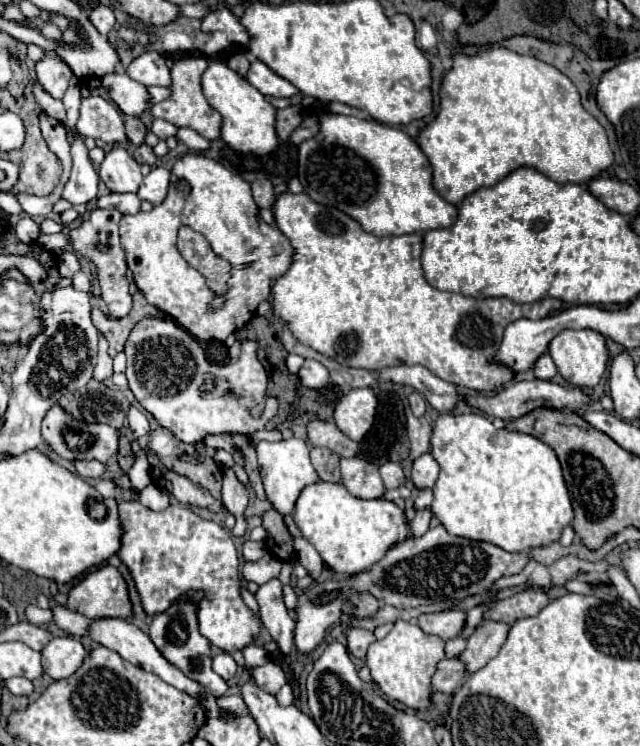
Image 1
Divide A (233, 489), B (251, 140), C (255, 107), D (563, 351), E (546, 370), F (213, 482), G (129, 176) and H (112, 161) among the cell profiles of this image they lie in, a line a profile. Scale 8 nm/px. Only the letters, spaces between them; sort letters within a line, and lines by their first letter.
A
B C
D
E
F
G H

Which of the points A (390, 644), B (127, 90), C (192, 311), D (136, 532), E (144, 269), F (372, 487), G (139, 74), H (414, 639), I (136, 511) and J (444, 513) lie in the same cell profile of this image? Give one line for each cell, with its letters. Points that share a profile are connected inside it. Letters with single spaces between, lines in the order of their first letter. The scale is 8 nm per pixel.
A H
B
C E
D I
F
G
J

